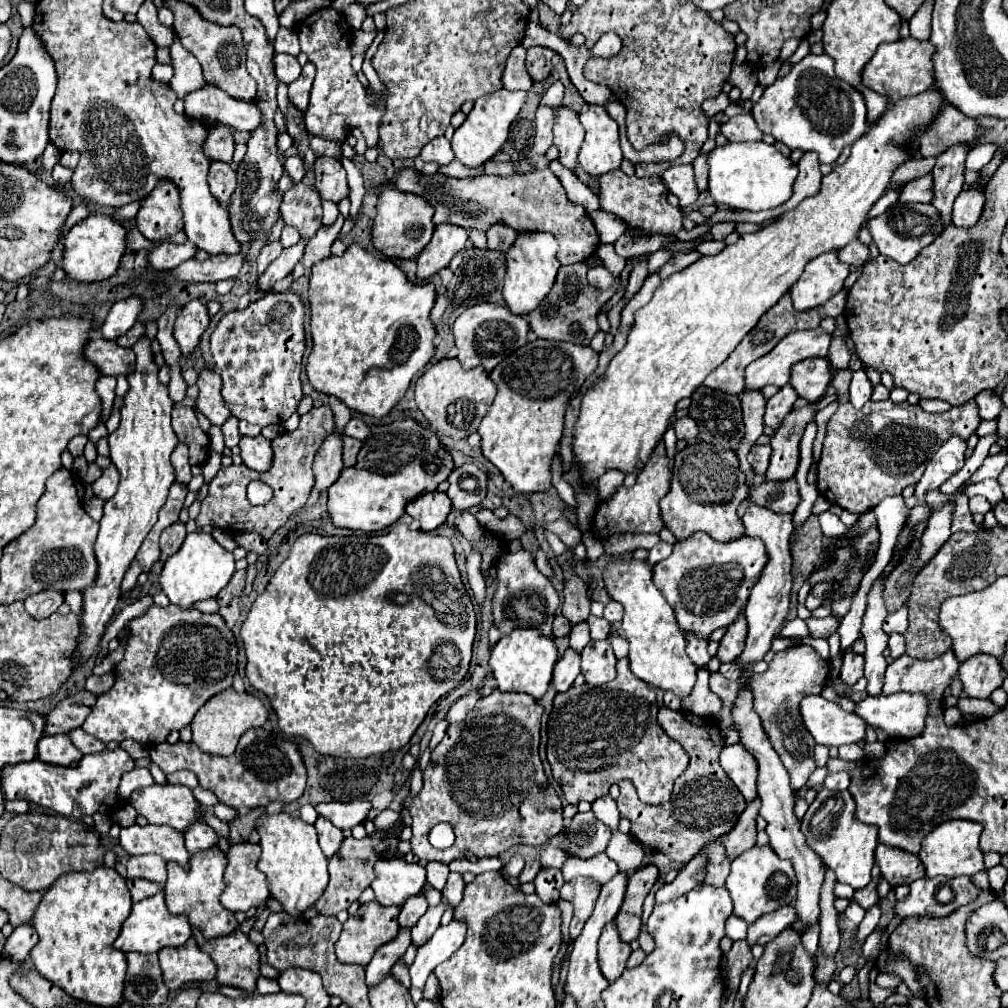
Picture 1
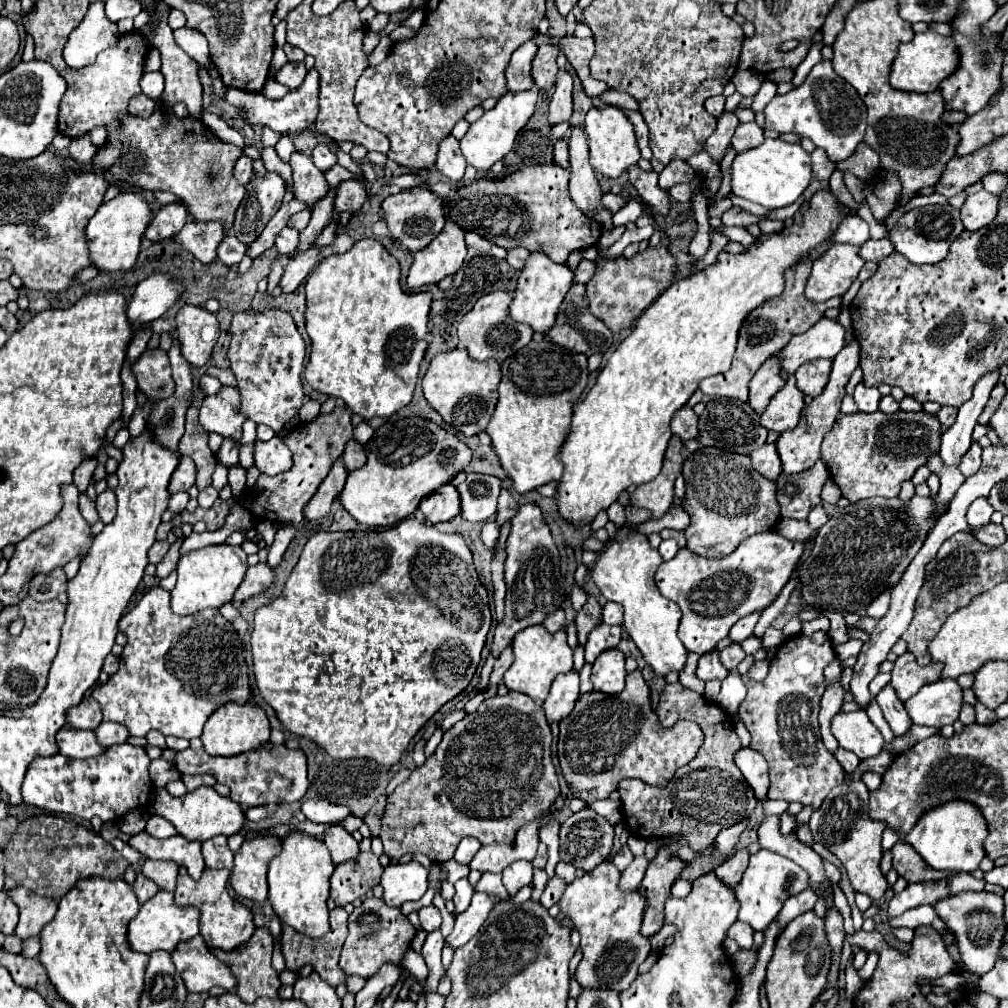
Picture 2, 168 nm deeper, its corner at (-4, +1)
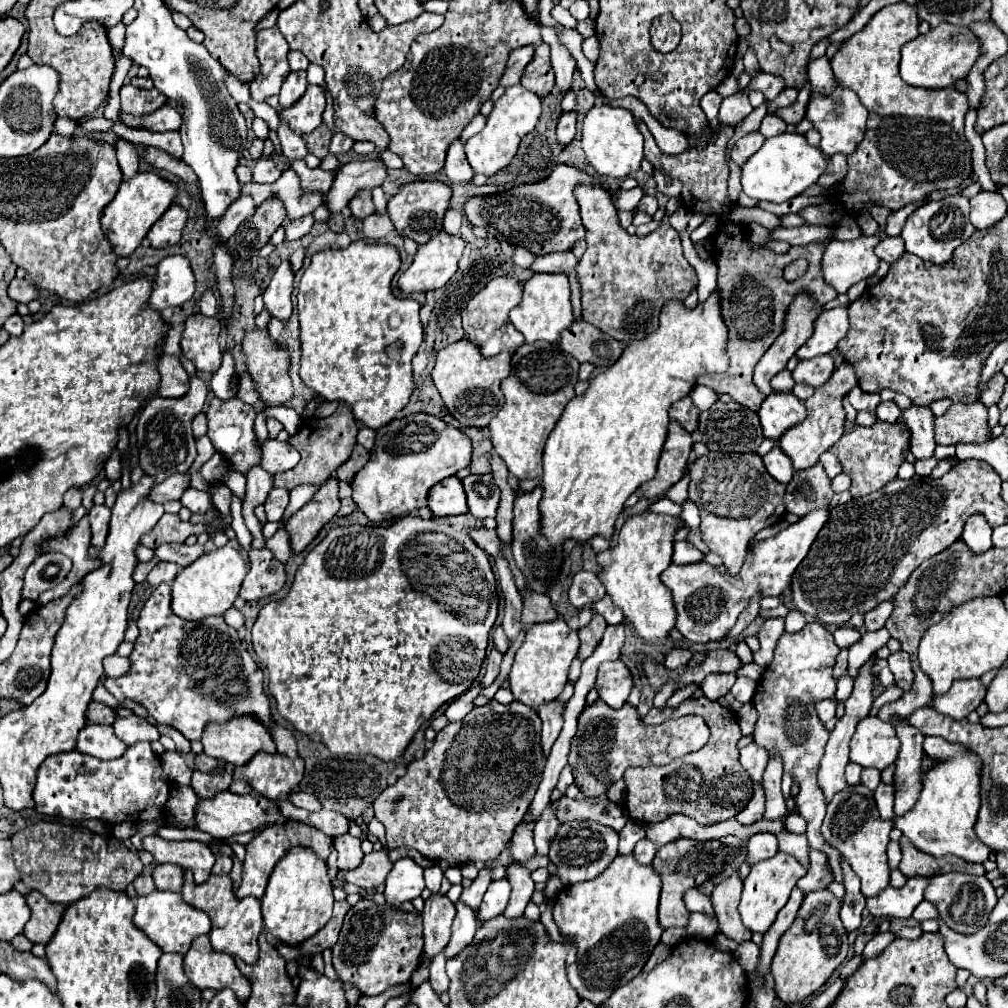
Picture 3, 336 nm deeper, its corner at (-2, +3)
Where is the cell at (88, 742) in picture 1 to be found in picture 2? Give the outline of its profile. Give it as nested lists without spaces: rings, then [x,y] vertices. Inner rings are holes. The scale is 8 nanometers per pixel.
[[[103,721],[97,729],[95,729],[97,737],[99,737],[99,743],[105,745],[105,747],[111,747],[111,745],[121,745],[129,739],[129,729],[125,725],[119,725],[119,723],[111,723],[111,721]]]

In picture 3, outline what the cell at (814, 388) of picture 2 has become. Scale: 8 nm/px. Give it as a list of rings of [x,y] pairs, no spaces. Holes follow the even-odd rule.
[[[821,355],[809,359],[809,361],[799,361],[799,365],[793,371],[795,383],[811,385],[811,387],[821,387],[833,373],[835,365],[829,355]]]

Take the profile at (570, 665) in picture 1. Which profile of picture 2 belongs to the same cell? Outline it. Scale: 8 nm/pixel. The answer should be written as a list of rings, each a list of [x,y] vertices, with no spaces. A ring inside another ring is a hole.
[[[571,671],[571,673],[565,673],[563,677],[557,677],[551,685],[549,697],[543,703],[547,723],[553,725],[569,717],[577,699],[579,699],[579,675]]]

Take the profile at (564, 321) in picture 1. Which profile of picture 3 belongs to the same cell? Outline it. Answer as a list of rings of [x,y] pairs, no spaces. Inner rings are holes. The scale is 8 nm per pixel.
[[[575,319],[569,329],[561,333],[559,347],[571,353],[579,363],[593,363],[601,367],[609,367],[623,353],[623,343],[605,335],[597,327],[585,323],[583,319]]]

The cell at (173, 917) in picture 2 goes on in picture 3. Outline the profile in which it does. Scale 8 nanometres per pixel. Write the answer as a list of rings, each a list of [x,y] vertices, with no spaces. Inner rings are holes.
[[[153,891],[151,895],[137,897],[137,913],[133,917],[137,929],[141,929],[161,951],[173,951],[185,955],[191,941],[199,935],[207,935],[211,929],[211,921],[205,911],[195,909],[193,905],[181,899],[181,893],[173,891]]]

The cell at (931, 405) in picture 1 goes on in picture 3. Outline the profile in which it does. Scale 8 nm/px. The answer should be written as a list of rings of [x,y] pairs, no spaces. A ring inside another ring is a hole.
[[[977,401],[971,405],[953,403],[941,417],[935,419],[937,445],[951,445],[961,441],[983,443],[991,439],[987,429],[987,407]]]

